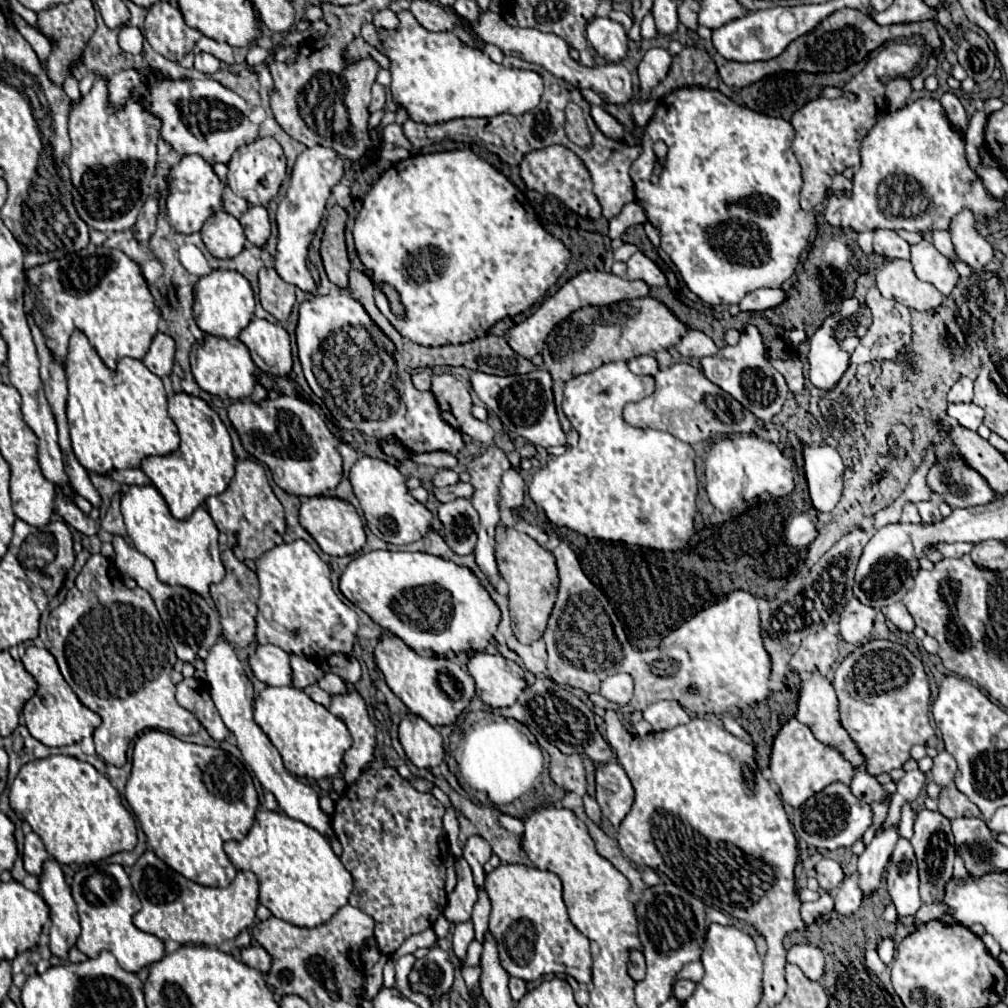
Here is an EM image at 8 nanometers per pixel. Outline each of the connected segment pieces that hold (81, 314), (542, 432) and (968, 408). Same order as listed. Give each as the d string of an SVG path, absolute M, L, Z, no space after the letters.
M87 247L79 257L71 255L49 261L31 269L27 277L37 295L33 317L43 329L47 347L57 361L65 363L69 337L75 329L81 329L87 335L89 343L109 369L115 369L125 355L143 359L157 333L161 315L141 267L123 251L103 249L97 253L95 247Z
M537 369L527 375L505 375L505 377L473 373L471 385L477 397L487 405L487 409L491 409L503 421L507 431L525 437L529 443L537 447L565 445L565 433L559 425L553 401L553 379L547 371Z
M949 403L947 415L971 431L977 431L977 427L983 423L983 409L975 403Z

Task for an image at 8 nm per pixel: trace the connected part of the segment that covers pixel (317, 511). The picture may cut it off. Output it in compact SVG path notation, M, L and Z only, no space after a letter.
M303 497L299 509L299 521L327 555L337 555L337 557L355 555L365 545L365 531L361 517L357 515L355 507L349 501L337 497Z

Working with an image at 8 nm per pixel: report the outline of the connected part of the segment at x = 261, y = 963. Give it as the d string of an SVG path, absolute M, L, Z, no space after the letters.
M251 945L251 947L241 949L241 959L245 965L249 965L261 973L267 973L271 969L271 955L259 945Z

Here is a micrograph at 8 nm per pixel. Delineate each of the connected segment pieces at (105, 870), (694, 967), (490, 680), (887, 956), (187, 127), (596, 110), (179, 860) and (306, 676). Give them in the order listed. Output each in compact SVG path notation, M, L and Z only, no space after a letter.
M103 863L87 865L73 875L71 893L77 903L81 935L75 947L87 957L97 957L101 951L111 951L117 963L131 973L137 973L141 967L147 967L159 961L165 955L163 941L155 935L143 933L133 925L133 915L141 909L141 901L135 895L131 881L121 865Z
M695 961L695 963L689 963L687 967L683 967L683 971L677 973L677 979L691 979L691 981L699 981L703 977L703 965L701 961Z
M475 653L467 669L477 685L477 697L489 707L511 707L525 689L525 671L503 655Z
M883 939L879 943L879 947L877 947L877 953L879 953L879 957L881 957L881 961L885 965L889 965L893 961L893 951L895 951L895 947L893 947L893 941L891 939Z
M157 77L151 81L149 109L161 117L161 137L181 155L201 155L207 163L229 163L235 149L257 139L257 125L249 121L249 105L235 91L213 79L173 81Z
M593 105L591 107L591 117L597 123L597 127L603 131L603 135L607 135L611 139L623 139L623 135L625 135L623 125L613 115L607 115L607 111L603 111L603 107Z
M151 729L135 741L133 769L127 779L125 797L135 811L155 855L167 865L171 865L171 869L195 883L209 887L227 887L235 879L237 871L227 859L223 843L229 839L245 837L245 833L253 825L253 817L259 805L251 775L239 759L227 755L221 749L185 743L169 733Z
M291 655L291 669L293 669L293 685L305 689L309 683L315 683L323 677L323 669L315 663L315 659L305 655Z

